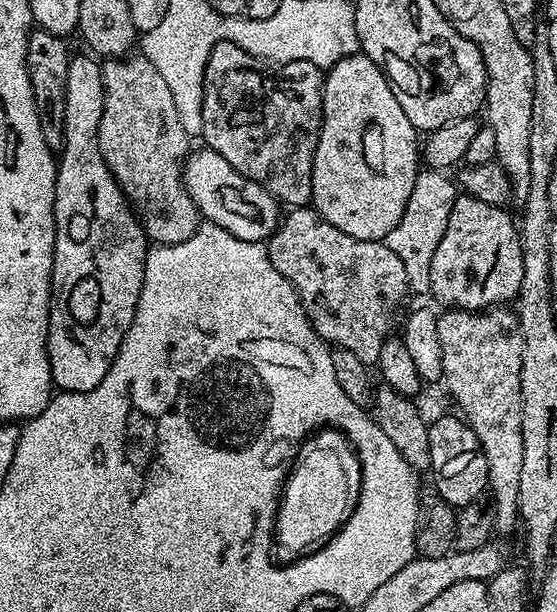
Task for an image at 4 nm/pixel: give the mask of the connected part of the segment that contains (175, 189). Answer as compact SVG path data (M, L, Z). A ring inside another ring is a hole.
M143 53L105 58L100 69L100 80L104 86L104 98L99 108L102 121L98 125L98 145L102 149L102 157L110 173L120 184L125 199L144 226L144 234L153 244L184 241L200 226L202 216L184 187L182 164L190 151L190 132L182 129L182 121L174 105L174 93L170 93L170 85L166 85L162 73L154 69L154 65Z

